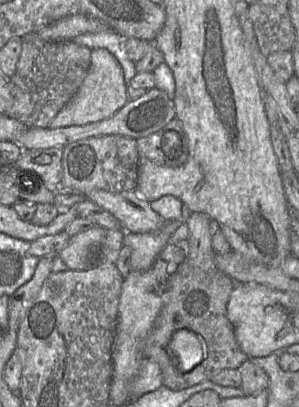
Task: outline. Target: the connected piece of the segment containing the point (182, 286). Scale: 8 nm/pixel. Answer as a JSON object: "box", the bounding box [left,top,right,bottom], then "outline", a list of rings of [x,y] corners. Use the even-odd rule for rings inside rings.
{"box":[141,260,249,391],"outline":[[[185,260],[161,285],[162,307],[152,329],[141,345],[142,354],[156,362],[161,369],[162,385],[172,391],[180,391],[205,381],[212,374],[224,369],[238,369],[249,357],[240,349],[232,323],[227,317],[227,303],[236,282],[221,271],[204,272]],[[181,329],[199,335],[207,348],[206,357],[193,370],[178,372],[169,356],[169,343],[172,336]]]}

